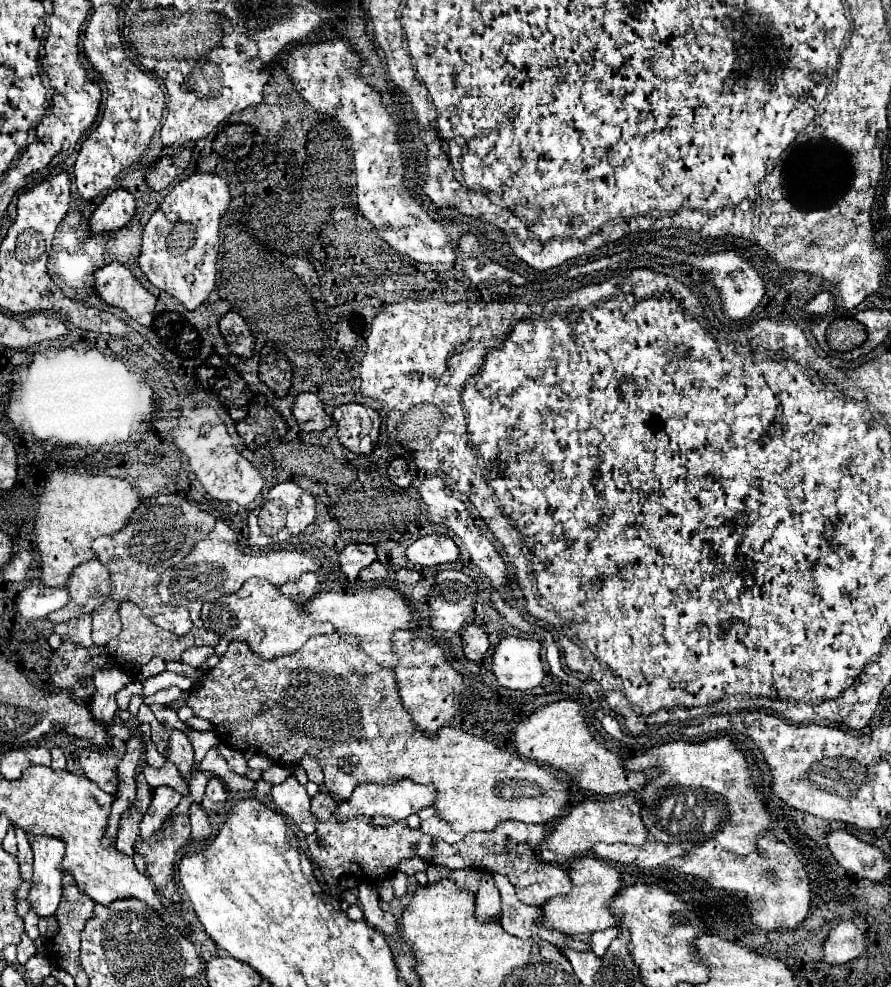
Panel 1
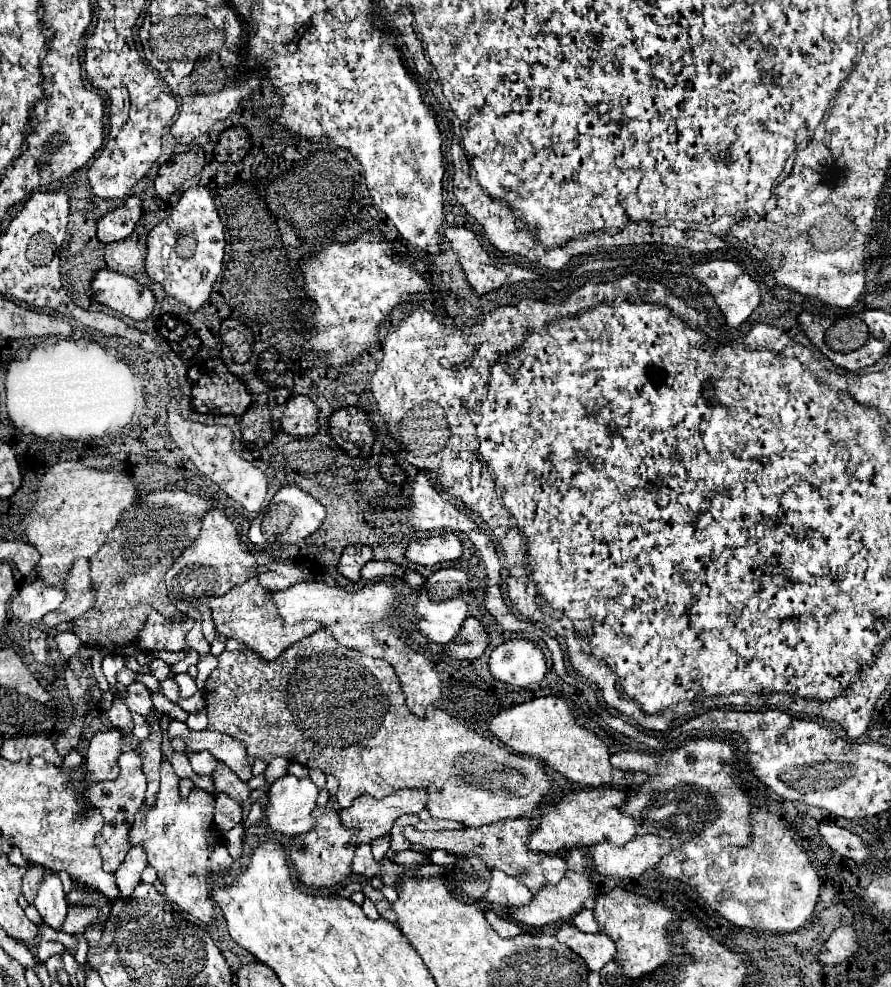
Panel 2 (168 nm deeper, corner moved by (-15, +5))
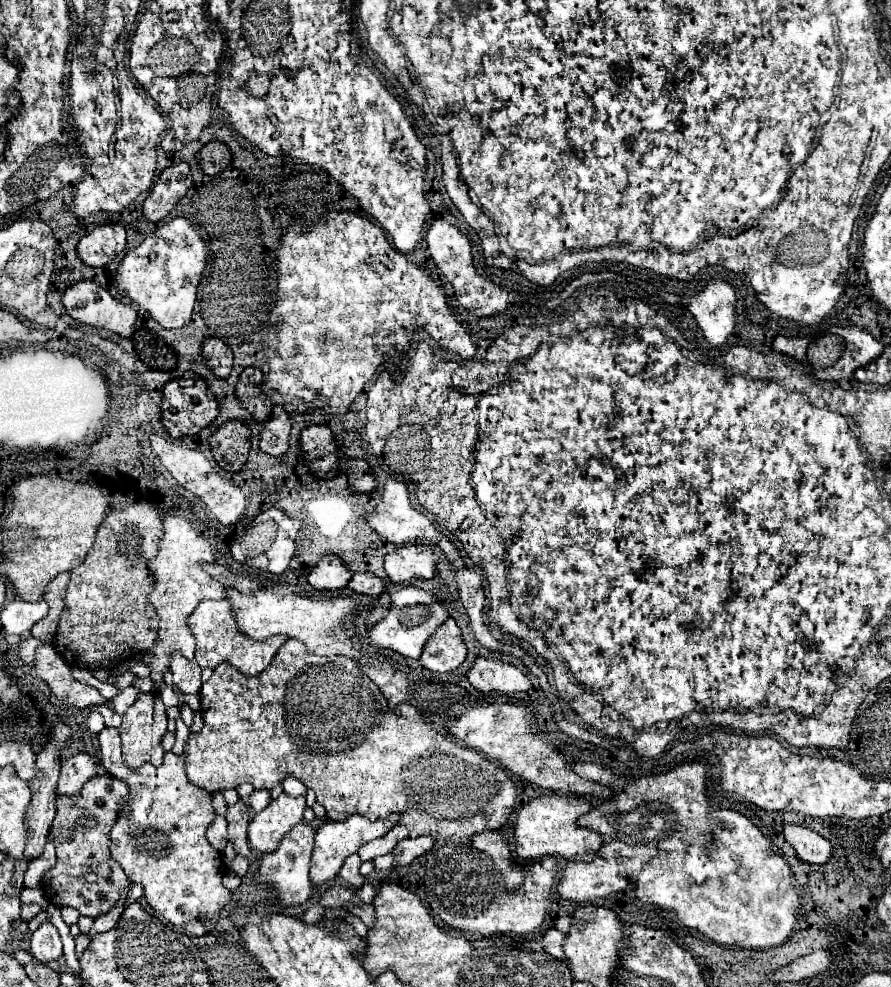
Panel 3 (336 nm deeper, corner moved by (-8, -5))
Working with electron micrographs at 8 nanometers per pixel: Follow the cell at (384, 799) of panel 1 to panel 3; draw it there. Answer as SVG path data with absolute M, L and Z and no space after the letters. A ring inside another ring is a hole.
M392 814L392 816L386 816L386 818L380 818L380 820L374 820L370 822L368 818L364 816L348 816L346 820L342 822L324 822L320 828L318 828L318 834L316 834L316 842L314 842L314 856L318 858L312 858L312 868L310 868L310 878L312 878L312 884L314 886L320 886L328 880L332 880L338 870L342 868L344 860L358 852L358 848L364 844L364 842L370 842L374 838L382 838L394 824L398 824L400 820L400 814Z

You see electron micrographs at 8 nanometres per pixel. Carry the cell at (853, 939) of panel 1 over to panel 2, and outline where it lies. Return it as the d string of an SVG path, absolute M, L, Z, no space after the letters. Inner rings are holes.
M839 926L837 930L831 932L827 942L823 944L823 950L817 956L819 964L841 964L849 960L849 956L857 952L857 934L851 926Z

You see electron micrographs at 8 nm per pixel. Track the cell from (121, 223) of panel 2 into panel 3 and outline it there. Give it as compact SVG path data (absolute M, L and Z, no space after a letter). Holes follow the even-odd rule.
M110 222L94 228L78 242L78 256L88 266L106 266L116 254L126 248L126 230L120 222Z

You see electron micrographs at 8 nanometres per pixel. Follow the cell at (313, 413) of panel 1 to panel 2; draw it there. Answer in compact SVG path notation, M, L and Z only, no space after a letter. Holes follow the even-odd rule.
M291 396L281 418L281 430L289 436L317 434L317 408L307 396Z

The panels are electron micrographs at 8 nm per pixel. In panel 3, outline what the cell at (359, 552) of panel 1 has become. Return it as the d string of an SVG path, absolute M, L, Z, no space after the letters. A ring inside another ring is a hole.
M328 554L328 562L318 562L318 566L308 574L308 582L316 590L342 590L350 576L350 568L338 556Z

